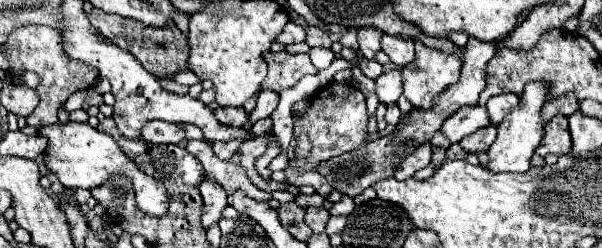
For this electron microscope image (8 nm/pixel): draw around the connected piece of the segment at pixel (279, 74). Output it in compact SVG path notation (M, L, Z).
M268 52L266 62L268 62L268 76L262 82L262 88L270 88L274 92L280 92L284 88L292 88L302 76L318 72L312 66L308 54Z

